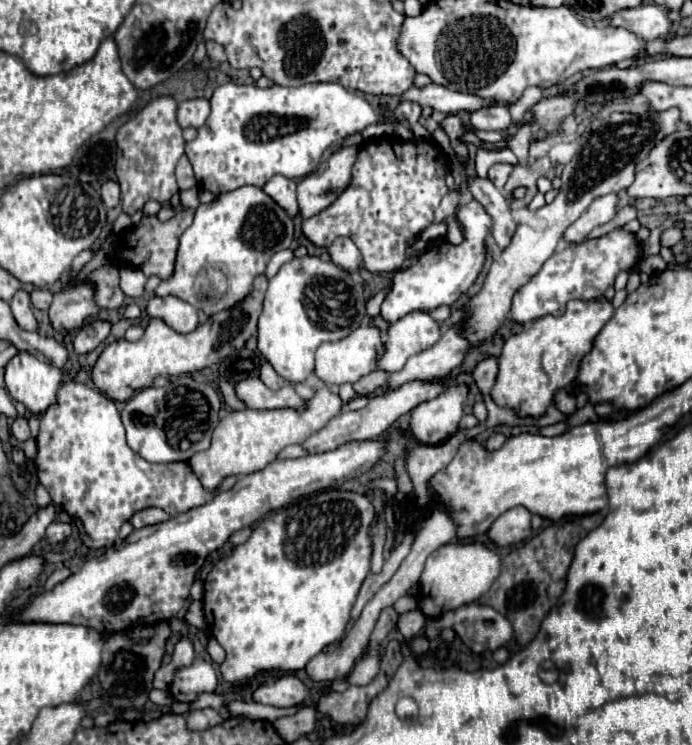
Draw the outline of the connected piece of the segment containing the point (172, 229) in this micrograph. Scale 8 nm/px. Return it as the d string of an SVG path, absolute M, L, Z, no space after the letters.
M181 208L177 212L177 216L167 222L161 222L157 216L143 216L137 226L131 226L131 232L125 230L119 234L119 240L115 240L113 258L121 260L121 264L125 264L125 266L133 266L133 268L149 272L147 276L169 278L173 274L173 266L175 266L179 236L185 228L189 228L191 222L193 222L193 210L189 210L189 208Z

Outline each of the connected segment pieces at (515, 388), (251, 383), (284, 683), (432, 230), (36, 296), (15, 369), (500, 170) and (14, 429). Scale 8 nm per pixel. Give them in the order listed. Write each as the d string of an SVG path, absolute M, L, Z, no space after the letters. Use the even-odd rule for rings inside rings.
M605 298L599 300L571 300L563 316L543 316L529 328L513 334L501 352L497 382L491 390L499 406L511 406L521 416L541 416L553 402L553 392L569 386L581 358L593 348L593 338L613 316L613 304Z
M247 378L235 384L237 396L253 410L269 410L269 408L305 408L307 400L295 392L293 384L285 384L281 390L269 390L259 378Z
M281 676L273 684L259 686L253 692L253 700L261 704L271 704L277 708L291 708L301 706L309 698L311 690L297 678L297 676Z
M441 222L441 224L431 224L427 230L421 232L421 238L423 240L439 240L447 234L447 224Z
M35 288L31 292L31 302L33 302L33 306L37 310L47 310L49 304L51 304L51 298L53 298L53 294L49 290L45 290L45 288Z
M29 352L15 354L5 366L7 392L31 414L43 414L55 404L55 392L61 386L63 370L37 360Z
M495 164L489 168L489 180L495 184L495 188L503 188L503 184L507 182L507 178L511 176L513 172L513 164Z
M17 418L11 426L11 434L19 440L19 442L25 442L31 438L29 434L29 424L27 424L27 418Z

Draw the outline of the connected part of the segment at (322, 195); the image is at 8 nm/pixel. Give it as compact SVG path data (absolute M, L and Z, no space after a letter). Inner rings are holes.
M357 146L333 152L329 160L321 162L315 172L301 178L297 184L299 214L311 218L325 210L349 184L351 166L357 156Z

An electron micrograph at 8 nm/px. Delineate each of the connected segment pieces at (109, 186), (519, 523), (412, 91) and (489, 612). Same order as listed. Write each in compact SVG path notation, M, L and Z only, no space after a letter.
M105 182L101 186L101 198L107 208L115 208L119 204L119 184L117 182Z
M523 506L511 508L501 514L489 528L487 536L495 546L513 546L531 534L531 512Z
M427 84L423 88L411 86L403 94L403 100L413 100L413 102L419 102L421 106L431 106L433 110L439 110L443 114L459 114L463 110L473 112L473 110L491 106L491 102L481 96L453 92L441 84Z
M477 602L445 612L435 626L427 626L427 636L435 638L443 628L453 628L465 646L477 654L485 650L493 652L505 646L513 636L513 628L505 616L495 612L491 606Z

